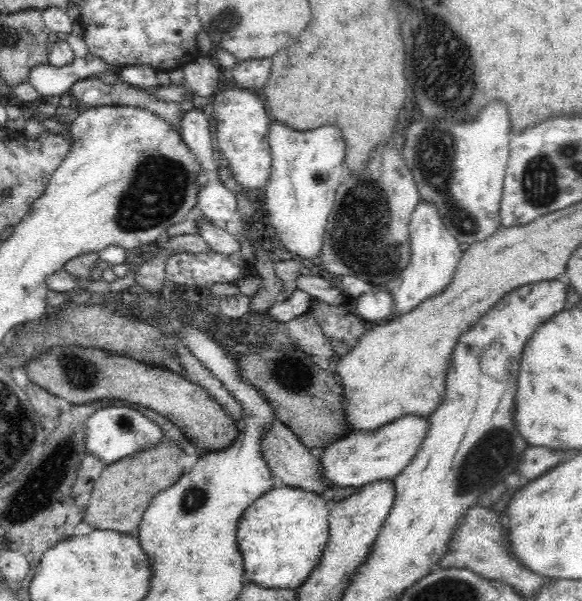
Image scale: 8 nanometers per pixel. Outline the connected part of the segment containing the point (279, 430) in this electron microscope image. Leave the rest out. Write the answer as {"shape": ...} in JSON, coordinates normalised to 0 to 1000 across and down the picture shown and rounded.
{"shape":[[[469,699],[450,724],[447,734],[448,759],[464,777],[469,790],[474,790],[486,800],[486,807],[517,812],[524,817],[541,819],[558,824],[567,834],[567,820],[572,810],[564,810],[557,800],[557,787],[550,784],[550,770],[545,754],[536,747],[524,744],[509,725],[485,700]]]}

